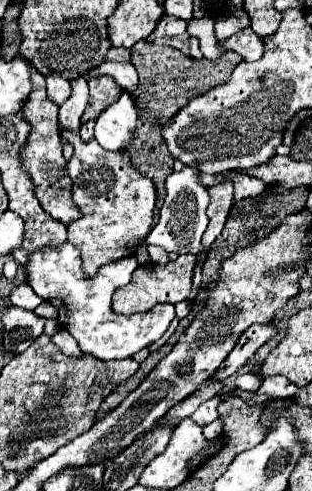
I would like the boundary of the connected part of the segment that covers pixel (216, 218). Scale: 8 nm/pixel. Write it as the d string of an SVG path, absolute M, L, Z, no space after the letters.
M225 182L225 184L217 184L213 188L209 188L211 194L211 202L207 208L207 216L209 216L209 226L203 234L203 256L207 256L211 244L215 242L217 234L223 230L227 214L231 210L231 202L233 202L233 184Z

